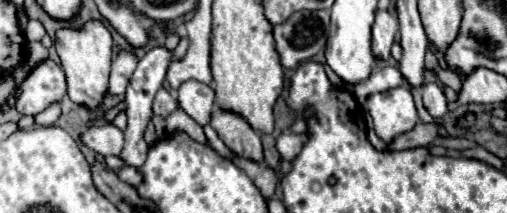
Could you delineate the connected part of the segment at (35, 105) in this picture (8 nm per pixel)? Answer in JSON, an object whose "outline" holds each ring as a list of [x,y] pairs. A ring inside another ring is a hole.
{"outline":[[[50,58],[38,64],[28,78],[22,82],[22,96],[16,108],[22,114],[36,116],[54,102],[62,102],[66,96],[66,76],[64,70]]]}

